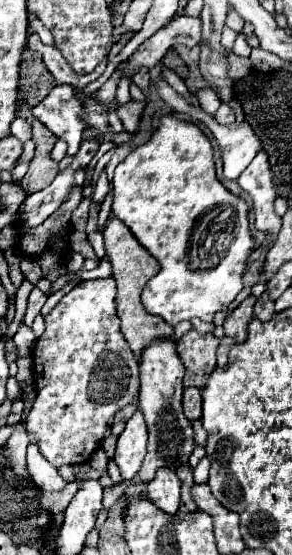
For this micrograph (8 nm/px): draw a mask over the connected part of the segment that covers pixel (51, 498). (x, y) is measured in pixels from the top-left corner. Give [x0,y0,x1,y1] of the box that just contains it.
[39,485,79,515]

